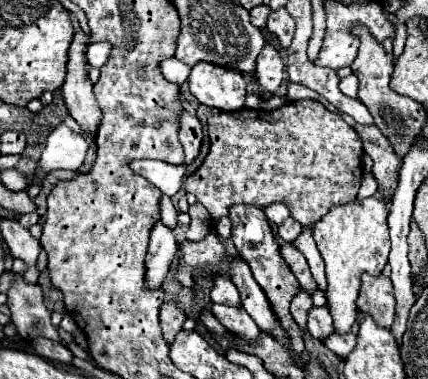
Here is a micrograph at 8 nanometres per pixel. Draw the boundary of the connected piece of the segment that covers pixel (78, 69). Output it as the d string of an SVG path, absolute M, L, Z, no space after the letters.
M82 30L74 34L68 58L68 74L62 86L62 96L70 116L84 132L94 136L102 120L102 110L92 94L92 82L86 76L86 36Z

